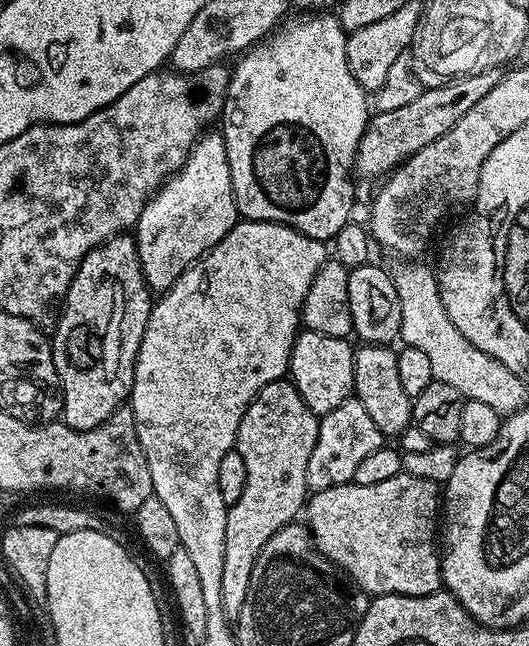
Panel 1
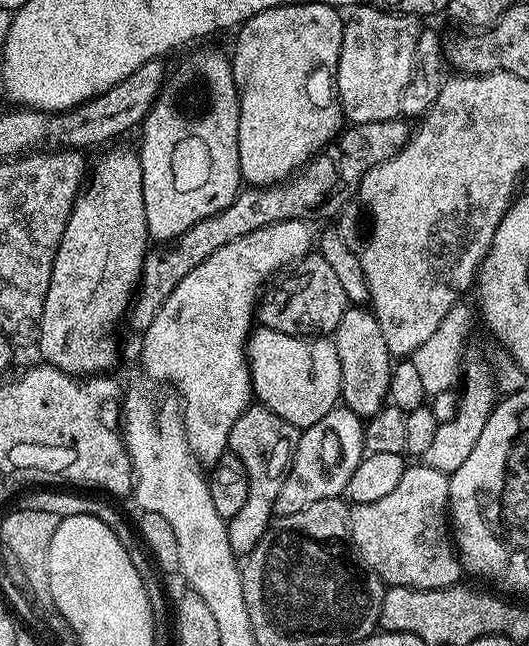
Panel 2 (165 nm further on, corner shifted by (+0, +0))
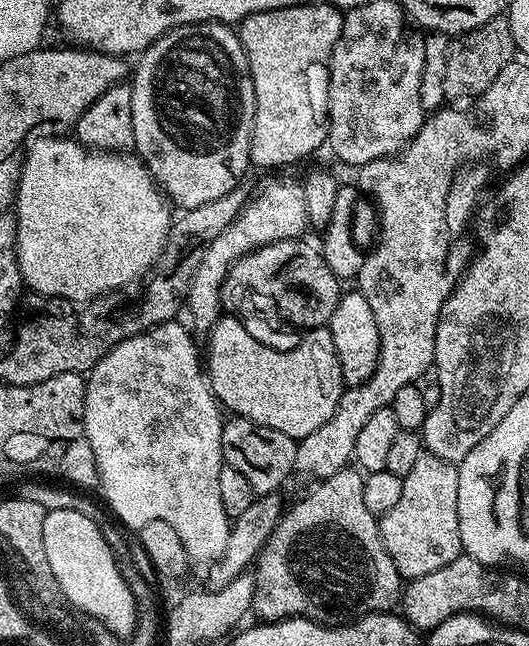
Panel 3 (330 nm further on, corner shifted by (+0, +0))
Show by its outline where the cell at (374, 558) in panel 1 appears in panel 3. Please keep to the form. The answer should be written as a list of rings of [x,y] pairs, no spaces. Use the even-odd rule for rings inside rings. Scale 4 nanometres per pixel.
[[[425,451],[404,476],[402,494],[394,510],[379,517],[380,541],[401,577],[417,580],[442,570],[462,554],[458,530],[458,474],[455,463]]]

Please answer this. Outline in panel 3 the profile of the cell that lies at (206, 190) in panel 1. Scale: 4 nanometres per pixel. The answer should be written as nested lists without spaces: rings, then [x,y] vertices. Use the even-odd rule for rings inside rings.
[[[209,22],[207,24],[183,24],[171,28],[165,36],[160,36],[149,48],[139,53],[140,65],[135,65],[130,76],[132,85],[132,117],[134,118],[134,152],[140,161],[148,168],[153,180],[160,185],[165,197],[177,209],[183,210],[194,206],[206,206],[206,202],[214,202],[214,198],[222,198],[222,194],[230,194],[230,190],[241,187],[244,171],[250,168],[250,142],[252,141],[252,127],[254,126],[254,82],[250,74],[248,59],[239,35],[227,24]]]

